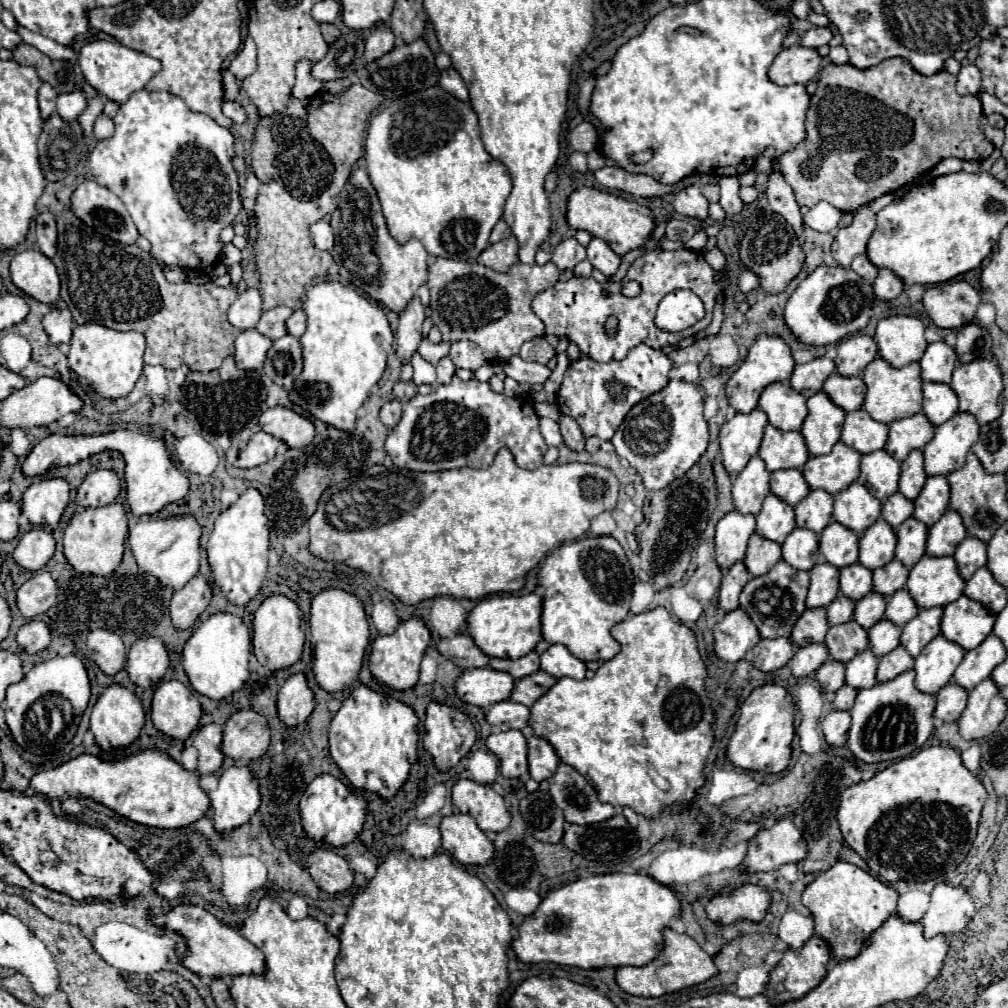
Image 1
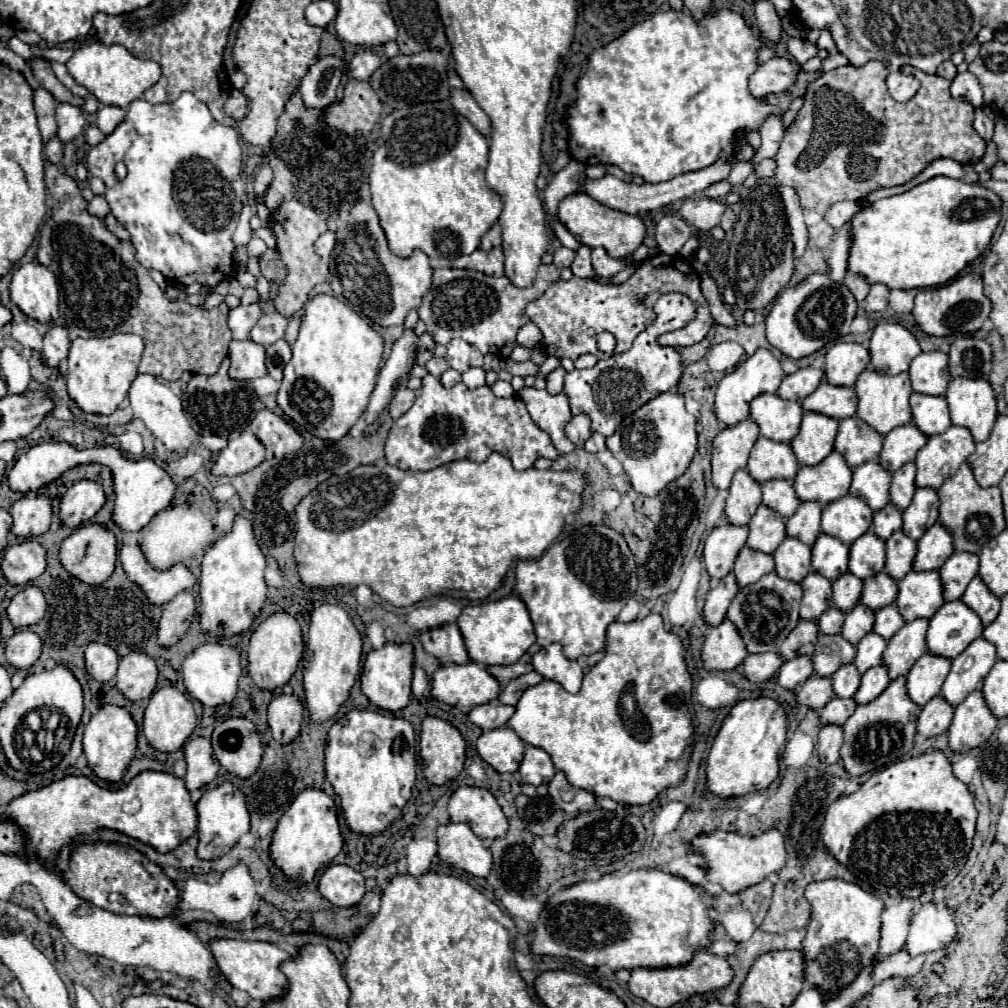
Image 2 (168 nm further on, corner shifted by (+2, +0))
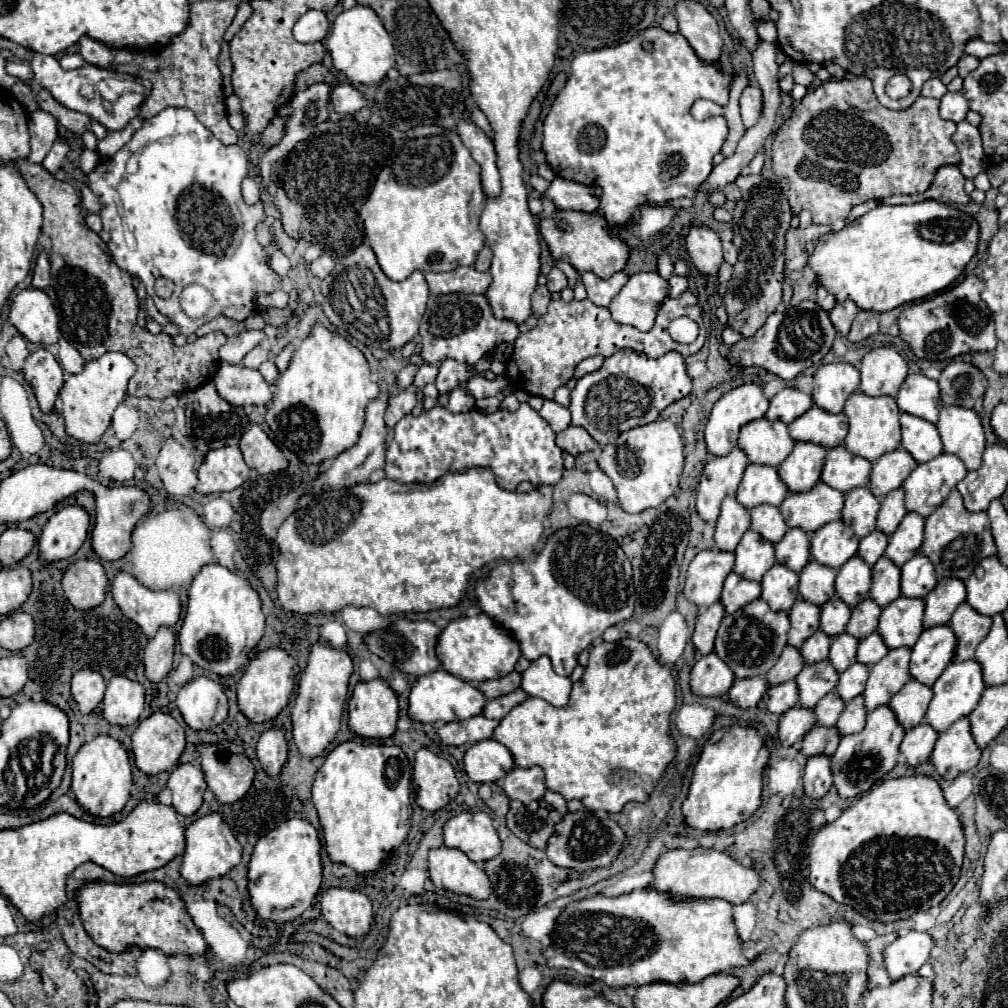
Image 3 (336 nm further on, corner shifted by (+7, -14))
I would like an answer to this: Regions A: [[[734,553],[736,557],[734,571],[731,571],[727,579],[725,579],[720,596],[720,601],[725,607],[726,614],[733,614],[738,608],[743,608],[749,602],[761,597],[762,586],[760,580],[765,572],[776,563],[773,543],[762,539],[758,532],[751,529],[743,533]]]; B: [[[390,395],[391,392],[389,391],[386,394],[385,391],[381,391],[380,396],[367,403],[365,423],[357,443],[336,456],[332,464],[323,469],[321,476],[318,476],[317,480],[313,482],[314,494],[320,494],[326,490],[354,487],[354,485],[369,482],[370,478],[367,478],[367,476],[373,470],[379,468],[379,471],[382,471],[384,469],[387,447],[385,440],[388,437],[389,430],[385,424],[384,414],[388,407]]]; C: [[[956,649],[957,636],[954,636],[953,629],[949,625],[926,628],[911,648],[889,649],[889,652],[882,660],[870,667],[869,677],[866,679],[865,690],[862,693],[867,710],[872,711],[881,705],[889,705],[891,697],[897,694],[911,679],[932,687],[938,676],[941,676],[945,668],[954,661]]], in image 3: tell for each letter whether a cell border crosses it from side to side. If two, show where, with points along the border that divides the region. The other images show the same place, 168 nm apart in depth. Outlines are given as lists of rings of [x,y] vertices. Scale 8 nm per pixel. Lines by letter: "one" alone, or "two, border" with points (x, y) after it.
A: two, border (734, 571), (747, 577), (759, 581)
B: one
C: two, border (911, 648), (909, 653), (909, 674), (912, 678)

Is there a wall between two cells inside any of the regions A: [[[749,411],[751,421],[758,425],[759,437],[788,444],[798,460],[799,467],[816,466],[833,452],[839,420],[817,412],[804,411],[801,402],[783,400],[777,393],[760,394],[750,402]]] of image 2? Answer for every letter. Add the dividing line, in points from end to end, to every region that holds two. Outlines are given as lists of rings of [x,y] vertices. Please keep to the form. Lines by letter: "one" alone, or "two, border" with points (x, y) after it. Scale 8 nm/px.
A: two, border (805, 411), (802, 414), (797, 434), (789, 444)

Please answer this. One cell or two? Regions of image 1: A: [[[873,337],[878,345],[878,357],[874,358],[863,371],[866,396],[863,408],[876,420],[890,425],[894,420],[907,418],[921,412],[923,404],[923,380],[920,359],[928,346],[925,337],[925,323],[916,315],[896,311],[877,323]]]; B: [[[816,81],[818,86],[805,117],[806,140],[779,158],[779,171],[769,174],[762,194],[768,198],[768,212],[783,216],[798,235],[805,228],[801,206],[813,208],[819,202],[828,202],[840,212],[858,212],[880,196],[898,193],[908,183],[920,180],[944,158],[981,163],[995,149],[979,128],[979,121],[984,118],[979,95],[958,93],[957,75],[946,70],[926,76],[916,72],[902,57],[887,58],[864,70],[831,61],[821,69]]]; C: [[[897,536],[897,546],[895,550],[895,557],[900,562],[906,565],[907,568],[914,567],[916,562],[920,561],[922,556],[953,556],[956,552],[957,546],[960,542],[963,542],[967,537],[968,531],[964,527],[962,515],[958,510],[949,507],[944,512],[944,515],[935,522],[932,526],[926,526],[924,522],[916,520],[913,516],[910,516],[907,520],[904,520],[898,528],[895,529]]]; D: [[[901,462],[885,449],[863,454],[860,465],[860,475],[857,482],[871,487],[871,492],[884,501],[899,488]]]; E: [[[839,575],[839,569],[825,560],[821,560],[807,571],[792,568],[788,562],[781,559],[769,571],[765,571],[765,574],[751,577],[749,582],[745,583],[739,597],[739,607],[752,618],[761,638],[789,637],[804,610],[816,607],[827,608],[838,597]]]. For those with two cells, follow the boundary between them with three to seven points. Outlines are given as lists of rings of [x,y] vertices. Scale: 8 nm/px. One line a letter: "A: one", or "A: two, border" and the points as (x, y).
A: two, border (878, 356), (896, 367), (901, 367), (911, 361), (918, 362)
B: two, border (779, 171), (780, 175), (791, 187), (795, 201), (800, 207)
C: two, border (929, 526), (925, 541), (925, 554)
D: one
E: two, border (809, 571), (809, 585), (806, 592), (807, 607)

